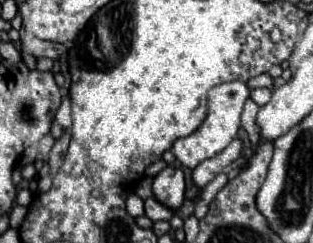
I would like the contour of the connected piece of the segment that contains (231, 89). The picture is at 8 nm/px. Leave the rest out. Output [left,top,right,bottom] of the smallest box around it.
[171,82,249,168]

